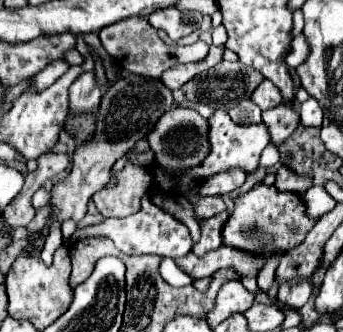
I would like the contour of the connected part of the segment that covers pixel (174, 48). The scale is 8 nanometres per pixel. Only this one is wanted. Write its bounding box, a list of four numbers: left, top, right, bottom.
[99,17,209,77]

